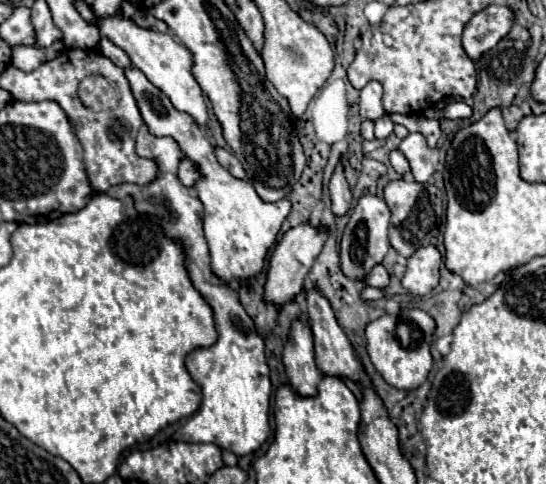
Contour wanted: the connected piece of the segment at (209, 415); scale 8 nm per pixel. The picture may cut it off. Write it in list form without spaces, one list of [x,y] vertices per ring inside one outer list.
[[[142,125],[136,137],[136,153],[140,157],[156,161],[160,165],[160,177],[148,185],[122,183],[110,187],[108,195],[116,199],[132,195],[138,211],[158,217],[166,235],[184,245],[192,285],[212,307],[218,329],[218,341],[214,345],[196,349],[186,357],[186,369],[202,389],[202,405],[174,433],[174,439],[182,439],[186,443],[214,443],[226,451],[232,451],[238,457],[248,455],[266,441],[270,431],[268,409],[272,385],[268,363],[264,357],[264,341],[262,337],[258,337],[254,321],[246,315],[244,307],[238,301],[238,295],[228,289],[228,285],[222,283],[210,269],[210,255],[202,233],[202,203],[176,177],[176,169],[182,159],[178,143],[174,143],[174,139],[170,137],[154,137],[148,133],[148,127]]]

